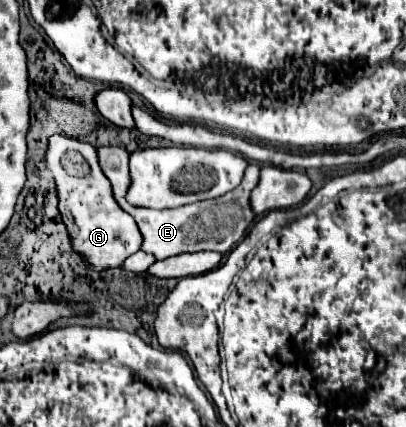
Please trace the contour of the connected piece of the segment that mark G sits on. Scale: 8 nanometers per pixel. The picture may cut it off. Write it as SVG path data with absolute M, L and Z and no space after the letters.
M52 135L46 163L56 179L60 199L58 209L72 237L74 251L82 253L96 271L120 267L124 259L142 247L142 233L136 221L130 219L122 207L118 207L112 193L112 183L98 163L96 147L64 135Z

